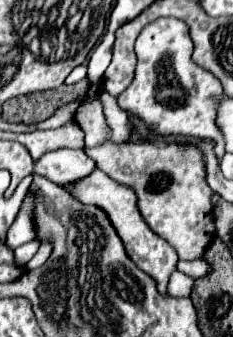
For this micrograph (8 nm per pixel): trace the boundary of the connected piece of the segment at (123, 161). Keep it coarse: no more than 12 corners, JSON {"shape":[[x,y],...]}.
{"shape":[[192,144],[84,152],[134,188],[146,224],[182,260],[214,238],[212,192]]}

